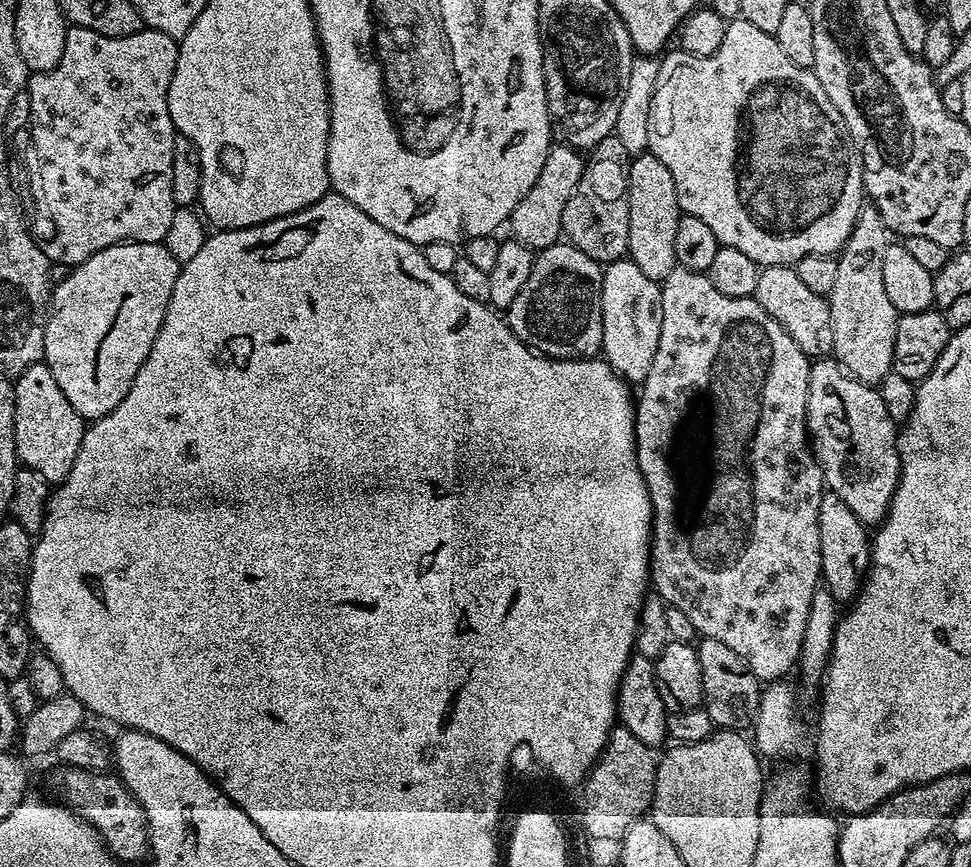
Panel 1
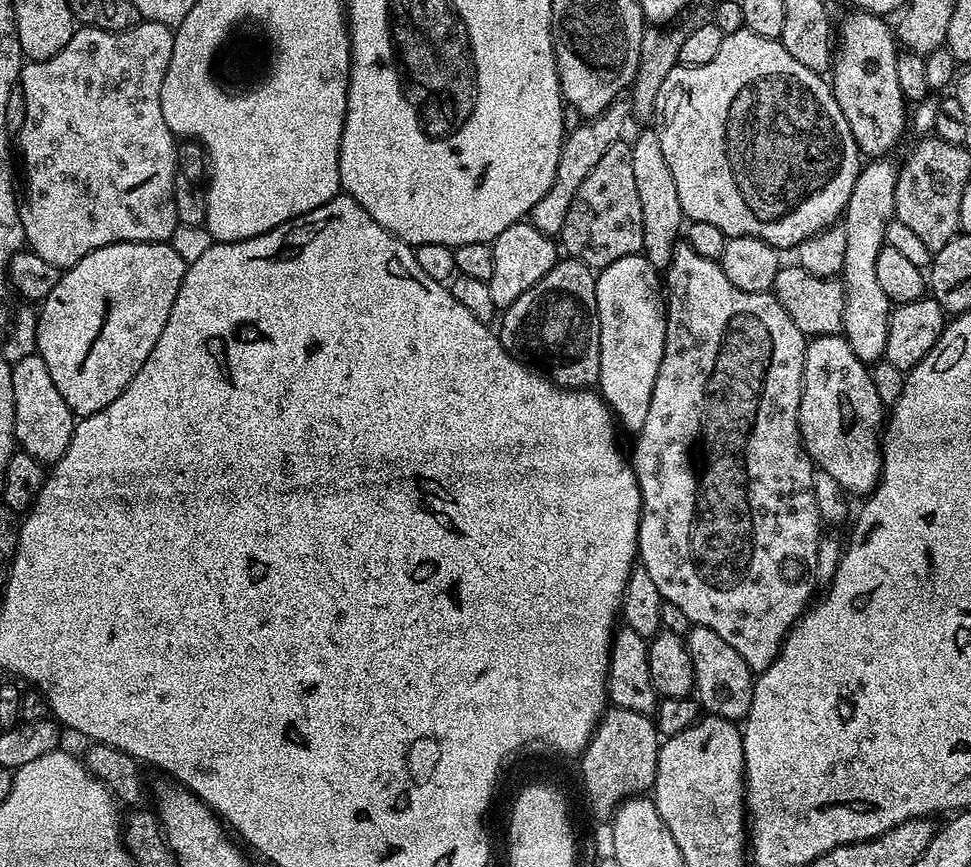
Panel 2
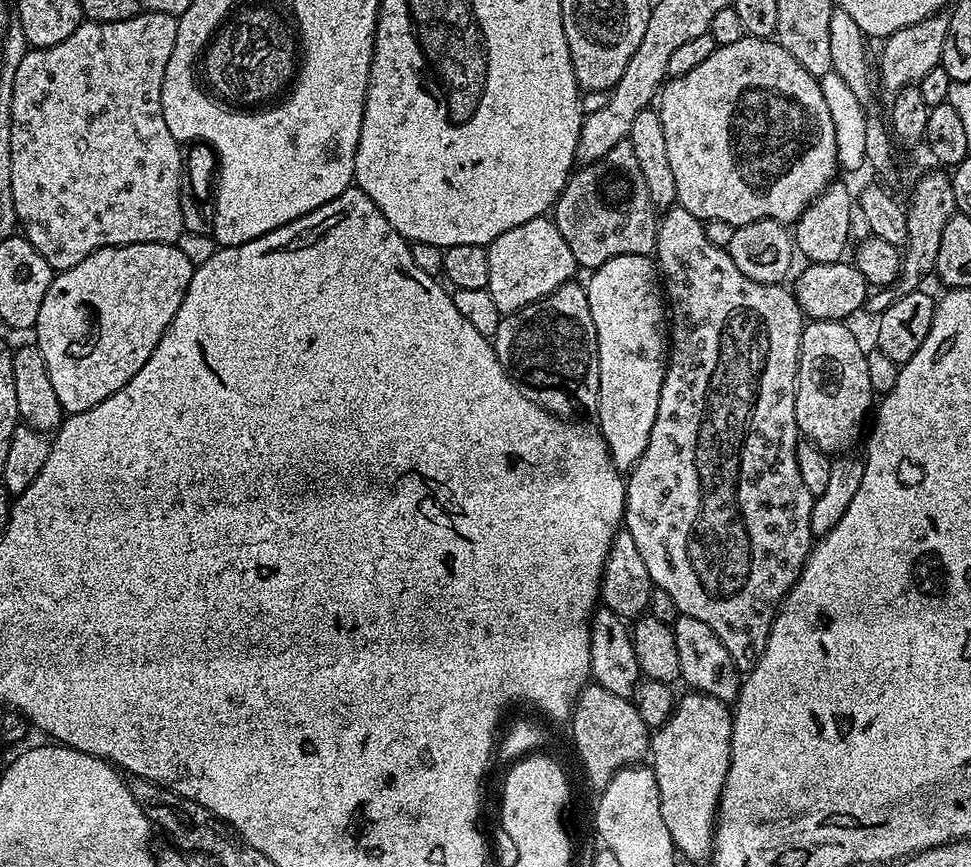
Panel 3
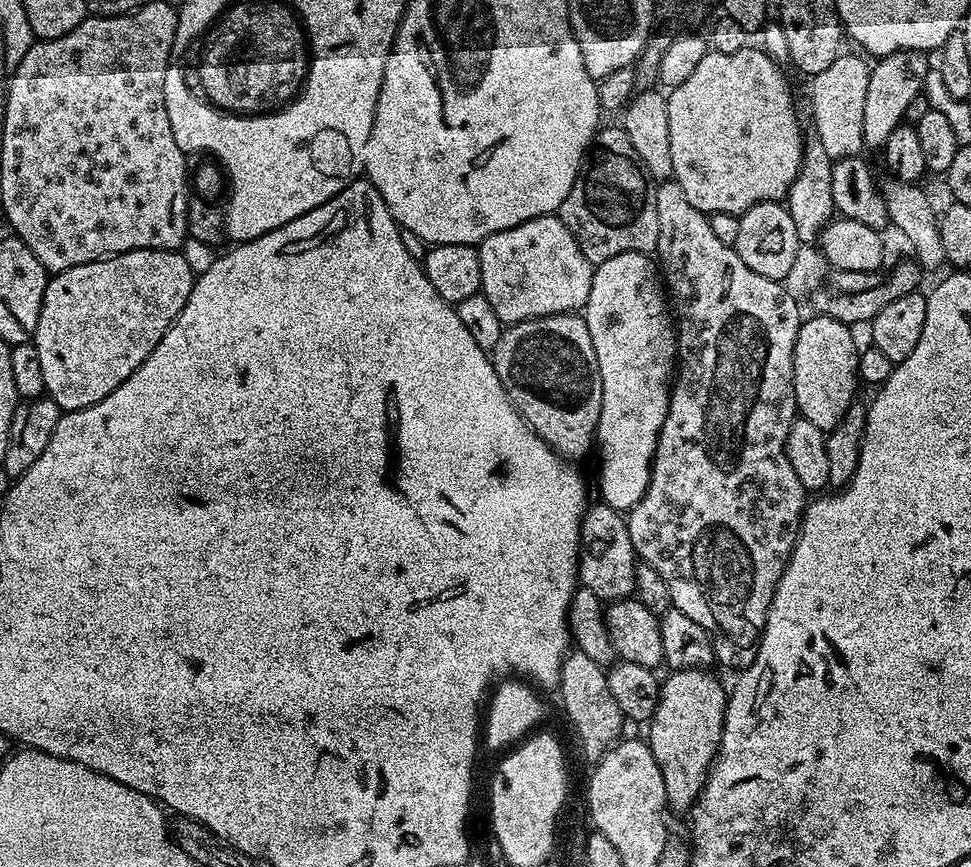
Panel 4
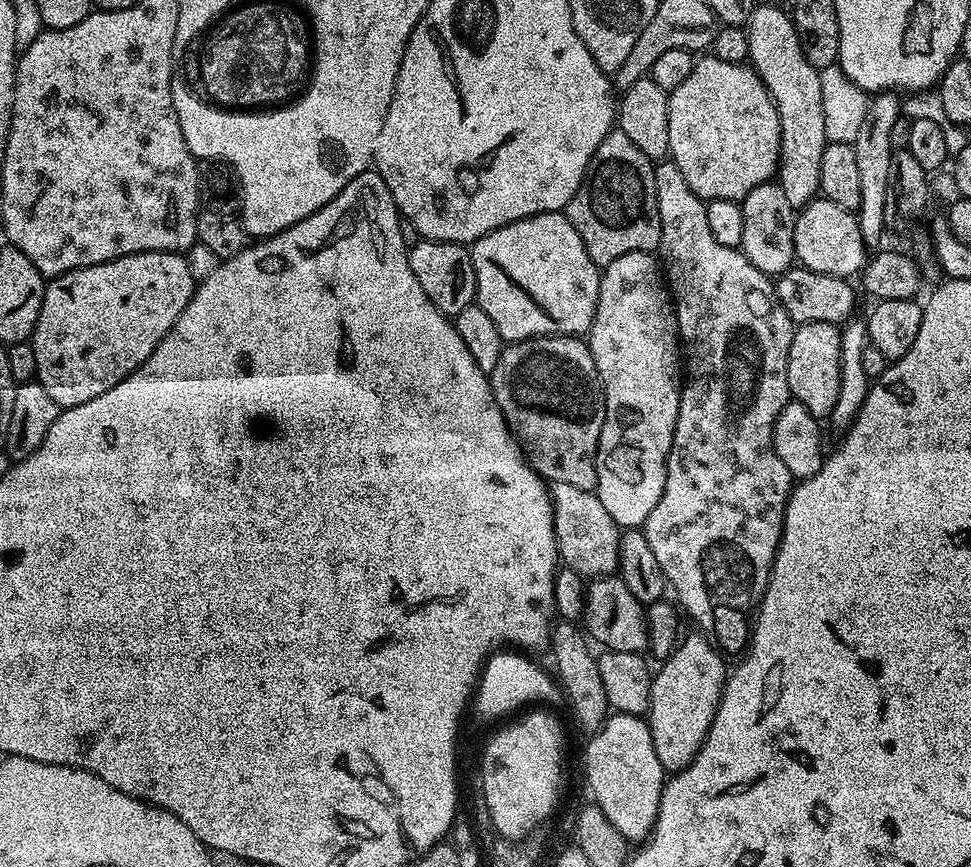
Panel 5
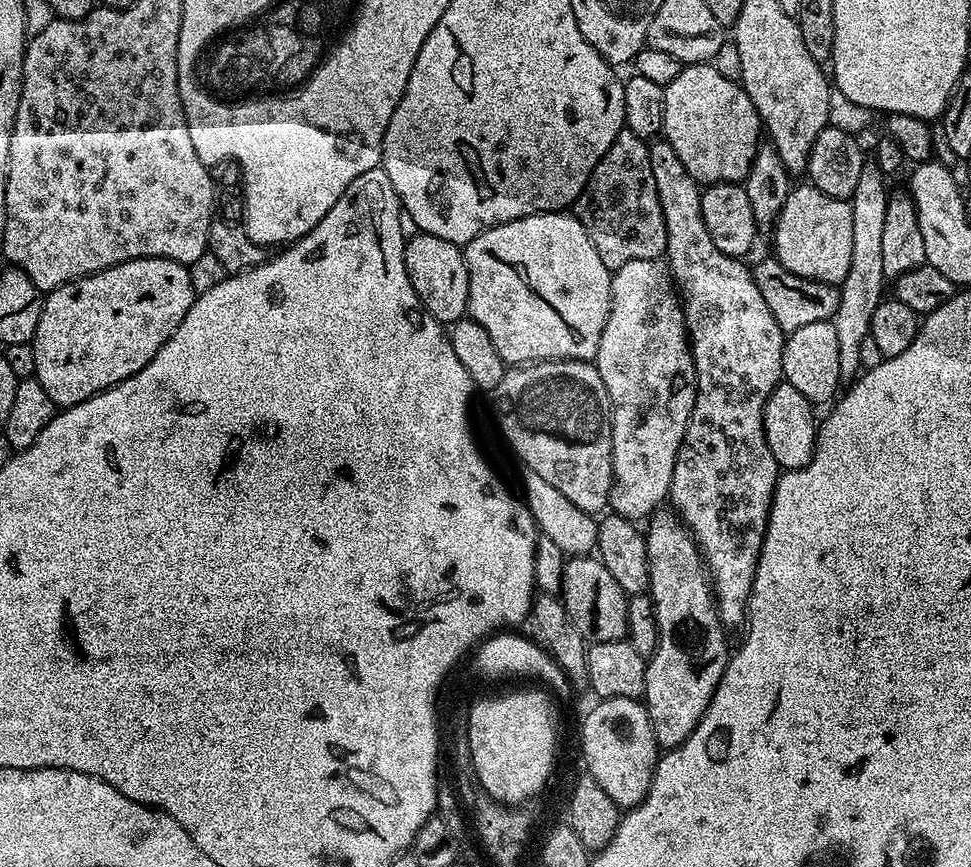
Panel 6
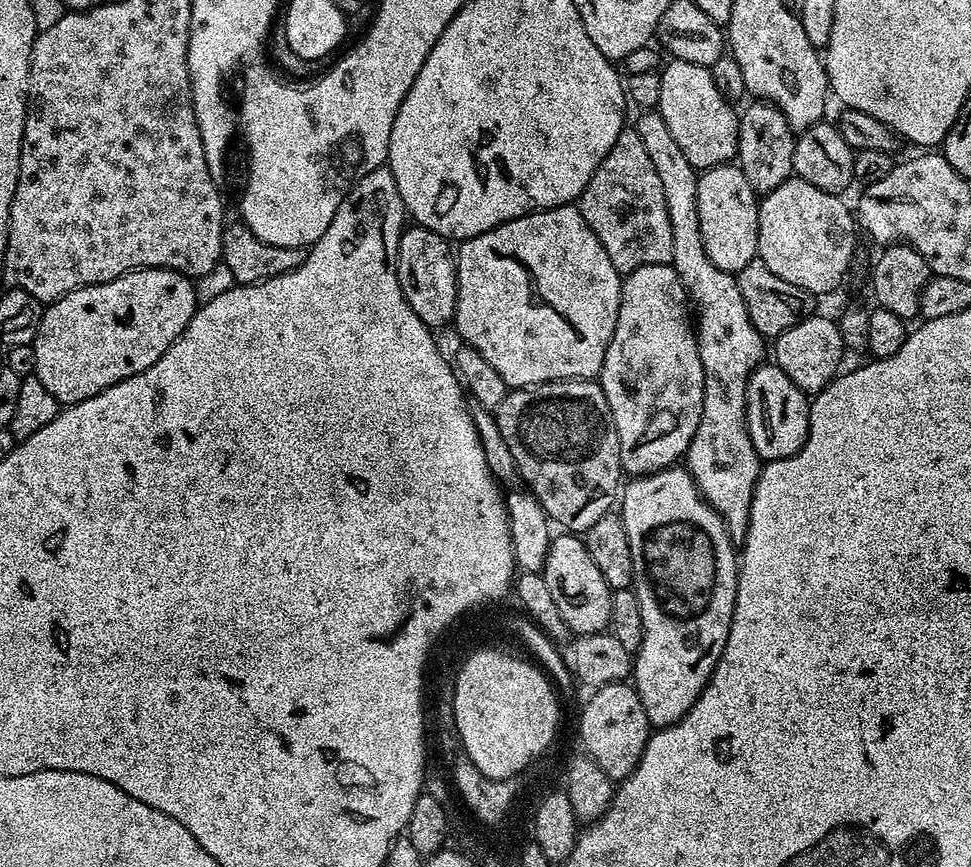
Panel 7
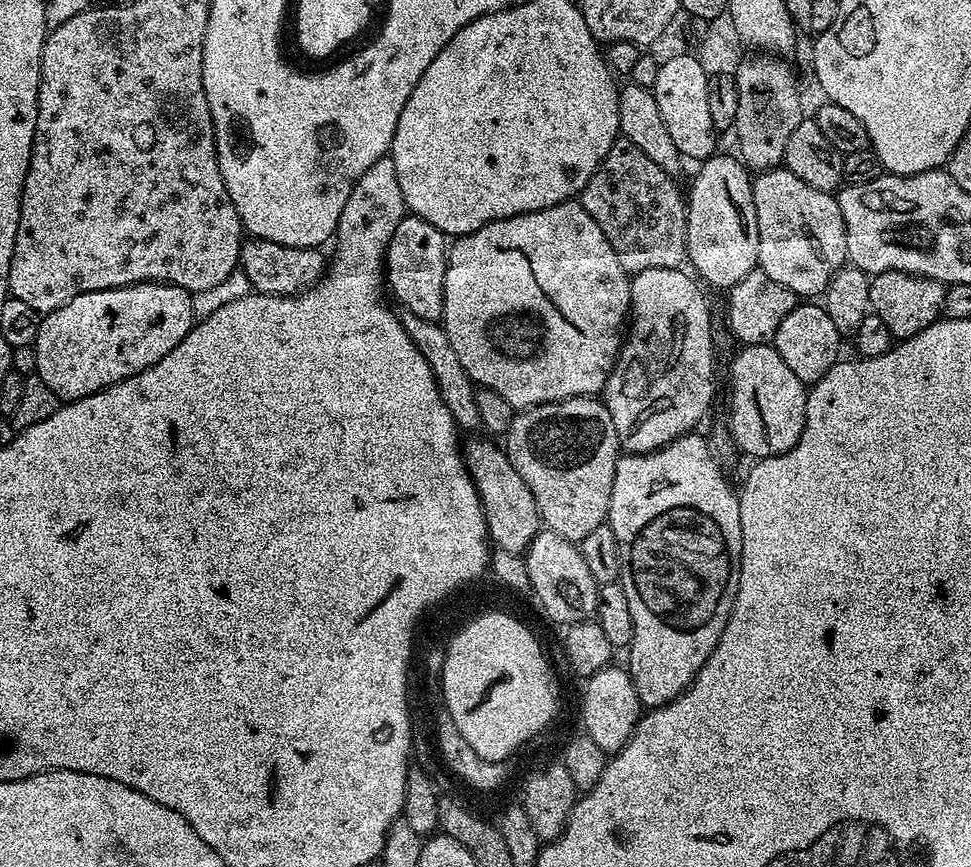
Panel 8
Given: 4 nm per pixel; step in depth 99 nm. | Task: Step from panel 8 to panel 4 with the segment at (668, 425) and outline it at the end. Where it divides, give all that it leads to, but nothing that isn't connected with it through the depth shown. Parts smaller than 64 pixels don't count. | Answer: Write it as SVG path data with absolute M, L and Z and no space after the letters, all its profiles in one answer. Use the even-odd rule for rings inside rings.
M627 252L614 254L614 258L606 258L606 262L595 265L590 282L590 298L584 303L582 315L590 330L590 342L594 342L594 354L602 374L602 414L598 418L594 437L598 452L600 448L599 499L616 512L624 514L640 501L642 494L646 494L652 459L658 446L662 422L666 422L674 373L678 368L678 328L653 257L643 252Z

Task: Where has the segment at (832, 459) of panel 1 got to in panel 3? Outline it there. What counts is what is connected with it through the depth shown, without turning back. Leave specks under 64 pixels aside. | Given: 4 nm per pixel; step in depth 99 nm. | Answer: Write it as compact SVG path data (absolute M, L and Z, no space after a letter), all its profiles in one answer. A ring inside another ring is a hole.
M808 320L800 339L800 361L796 371L796 401L794 414L799 435L809 444L817 444L823 452L844 454L856 444L866 428L866 421L874 408L874 393L870 386L866 358L868 352L860 345L860 340L848 329L842 320Z

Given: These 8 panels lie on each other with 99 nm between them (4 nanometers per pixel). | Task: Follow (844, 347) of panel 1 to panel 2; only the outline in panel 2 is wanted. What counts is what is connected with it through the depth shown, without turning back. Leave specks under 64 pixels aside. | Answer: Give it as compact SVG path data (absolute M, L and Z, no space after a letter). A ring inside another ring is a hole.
M876 158L865 163L855 180L842 217L846 230L846 262L842 273L846 306L842 334L850 342L850 350L865 362L879 361L886 350L890 302L878 282L878 254L886 246L886 226L895 217L893 200L897 171L897 165L888 158Z

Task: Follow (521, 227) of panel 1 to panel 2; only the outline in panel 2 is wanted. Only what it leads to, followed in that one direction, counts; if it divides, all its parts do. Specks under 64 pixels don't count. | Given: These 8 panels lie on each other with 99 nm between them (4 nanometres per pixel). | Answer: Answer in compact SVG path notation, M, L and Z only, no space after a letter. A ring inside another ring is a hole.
M621 98L612 103L601 116L585 119L576 129L569 131L564 137L564 145L558 154L558 170L554 174L554 182L544 197L532 207L530 222L542 234L553 238L559 237L562 226L566 222L566 210L570 210L570 202L574 202L574 194L578 194L578 186L586 182L586 174L598 166L598 161L610 146L614 146L625 135L624 123L630 119L630 104Z

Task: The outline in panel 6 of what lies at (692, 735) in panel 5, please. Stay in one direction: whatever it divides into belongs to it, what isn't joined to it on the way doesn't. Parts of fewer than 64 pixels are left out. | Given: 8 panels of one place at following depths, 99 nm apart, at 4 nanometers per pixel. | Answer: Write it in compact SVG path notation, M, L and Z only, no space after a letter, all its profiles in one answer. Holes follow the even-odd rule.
M657 510L647 521L646 558L650 582L647 595L652 598L652 609L658 630L658 642L652 656L647 657L646 686L642 703L648 710L650 726L654 730L654 738L661 749L676 748L690 738L690 734L698 726L698 722L706 714L710 702L714 698L714 690L720 685L722 674L728 665L730 647L724 641L726 629L720 623L720 615L716 612L715 597L700 559L699 549L691 538L691 533L683 526L683 521L675 511Z

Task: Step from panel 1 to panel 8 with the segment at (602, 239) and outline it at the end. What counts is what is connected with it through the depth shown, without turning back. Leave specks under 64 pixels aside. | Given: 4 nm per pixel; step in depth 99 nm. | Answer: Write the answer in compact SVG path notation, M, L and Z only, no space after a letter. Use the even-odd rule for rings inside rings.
M618 138L578 197L586 214L602 226L602 234L606 234L610 246L614 246L614 255L622 262L622 270L629 274L678 268L688 259L686 196L672 180L675 179L670 173L646 158L634 142Z

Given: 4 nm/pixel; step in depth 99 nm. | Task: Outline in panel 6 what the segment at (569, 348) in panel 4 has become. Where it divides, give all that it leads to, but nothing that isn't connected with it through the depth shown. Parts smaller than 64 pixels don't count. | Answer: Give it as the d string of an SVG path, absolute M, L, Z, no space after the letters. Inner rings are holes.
M540 360L536 364L509 367L504 373L502 382L498 382L498 386L492 389L490 399L492 399L492 408L496 411L496 424L500 427L505 442L512 447L513 454L524 463L523 467L527 471L538 474L545 482L550 482L550 486L554 486L554 490L558 490L563 497L574 502L574 506L578 506L578 510L600 514L609 507L614 483L612 478L612 403L606 394L602 374L598 374L595 363L587 360Z

